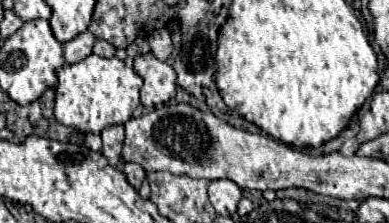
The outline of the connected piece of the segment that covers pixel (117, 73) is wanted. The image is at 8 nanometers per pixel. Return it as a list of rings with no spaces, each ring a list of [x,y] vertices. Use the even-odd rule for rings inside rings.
[[[93,53],[79,63],[67,63],[57,69],[55,119],[83,133],[101,133],[105,127],[123,125],[133,117],[133,111],[139,105],[141,85],[143,79],[133,71],[133,67],[117,57],[105,59]]]

